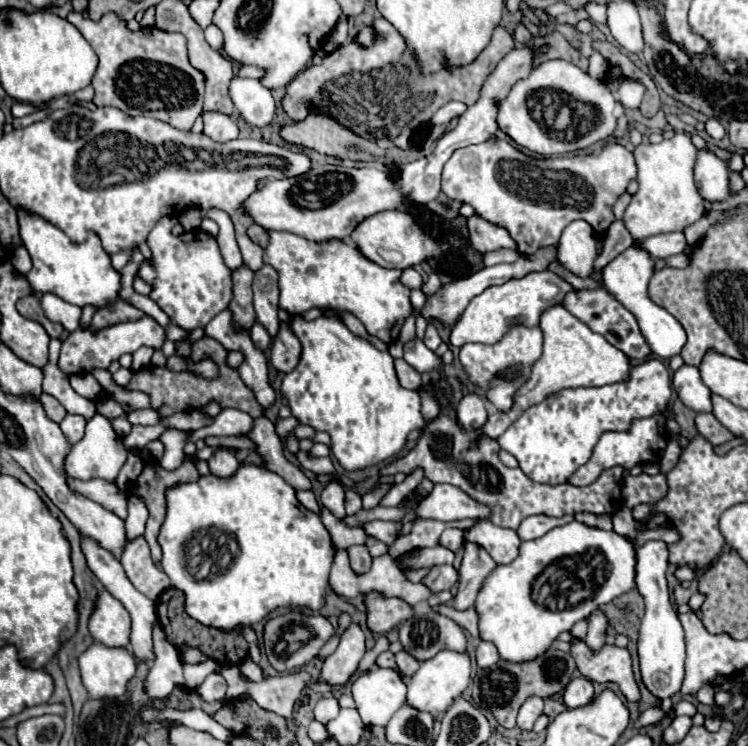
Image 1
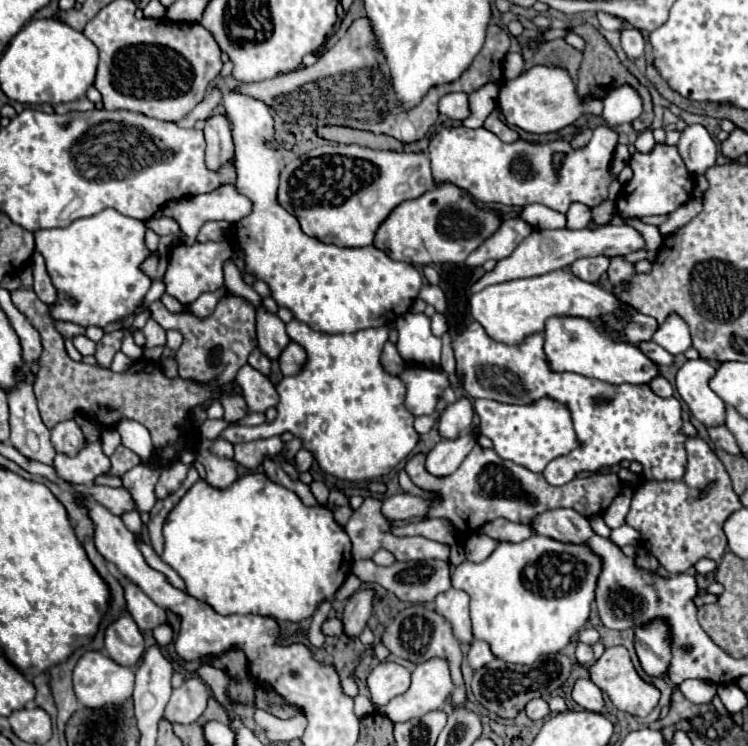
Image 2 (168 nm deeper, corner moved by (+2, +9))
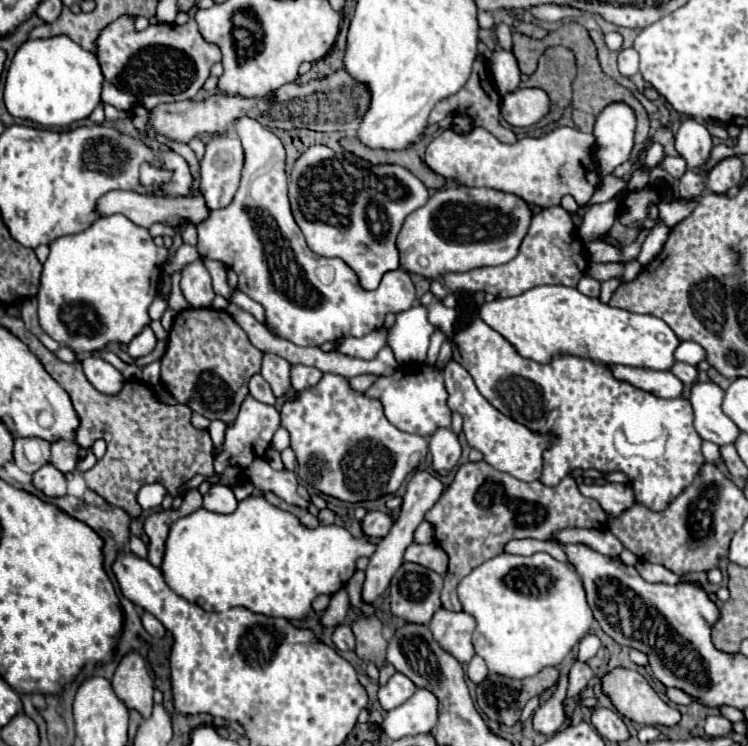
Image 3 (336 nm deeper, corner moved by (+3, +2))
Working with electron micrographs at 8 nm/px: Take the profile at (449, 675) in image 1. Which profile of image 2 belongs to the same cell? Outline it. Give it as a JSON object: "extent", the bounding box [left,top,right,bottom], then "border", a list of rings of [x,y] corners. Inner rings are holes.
{"extent":[379,658,453,722],"border":[[[431,658],[429,662],[421,662],[415,666],[415,670],[411,672],[411,686],[405,694],[393,698],[387,706],[379,708],[379,712],[383,712],[391,722],[403,722],[415,716],[423,716],[431,710],[439,710],[445,700],[449,698],[453,690],[453,682],[451,682],[451,674],[449,674],[449,662],[445,662],[445,658]]]}

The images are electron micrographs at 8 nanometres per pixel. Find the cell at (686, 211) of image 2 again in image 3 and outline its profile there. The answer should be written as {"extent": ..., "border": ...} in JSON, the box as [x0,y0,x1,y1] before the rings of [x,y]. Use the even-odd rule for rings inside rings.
{"extent":[620,229,648,263],"border":[[[642,229],[642,233],[640,233],[640,237],[632,243],[632,245],[628,245],[628,247],[624,247],[622,249],[622,253],[624,253],[624,257],[620,259],[620,263],[628,263],[628,261],[632,261],[632,259],[636,259],[638,257],[638,253],[640,253],[640,245],[642,245],[642,241],[646,239],[646,235],[648,235],[648,229]]]}

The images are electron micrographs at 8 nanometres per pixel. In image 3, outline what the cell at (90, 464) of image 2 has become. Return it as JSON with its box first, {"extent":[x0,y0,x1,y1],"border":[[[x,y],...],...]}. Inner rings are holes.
{"extent":[32,465,66,497],"border":[[[44,465],[32,475],[32,483],[38,491],[42,491],[48,497],[62,497],[66,495],[66,477],[54,469],[54,465]]]}

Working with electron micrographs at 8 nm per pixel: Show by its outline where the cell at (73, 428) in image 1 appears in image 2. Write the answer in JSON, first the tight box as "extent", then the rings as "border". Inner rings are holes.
{"extent":[51,420,85,456],"border":[[[65,420],[51,430],[51,444],[55,446],[57,452],[75,456],[83,448],[85,436],[75,420]]]}

